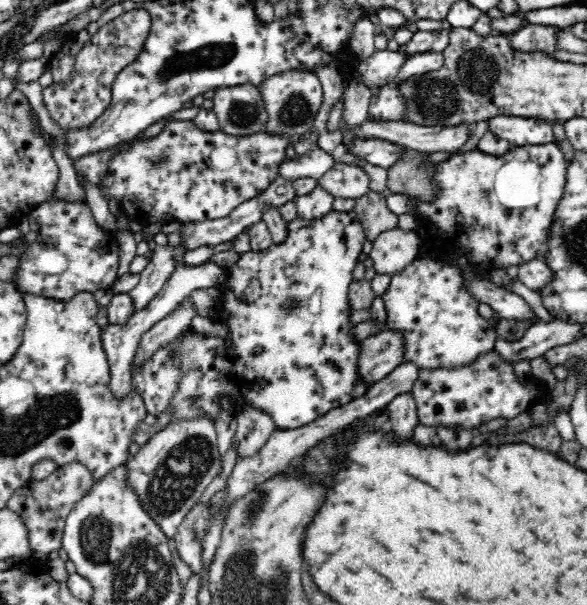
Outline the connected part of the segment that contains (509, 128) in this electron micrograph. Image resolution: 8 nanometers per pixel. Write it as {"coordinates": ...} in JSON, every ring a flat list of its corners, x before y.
{"coordinates":[[499,115,487,122,490,132,507,139,513,146,542,145,555,141,552,123,546,123,542,118]]}

